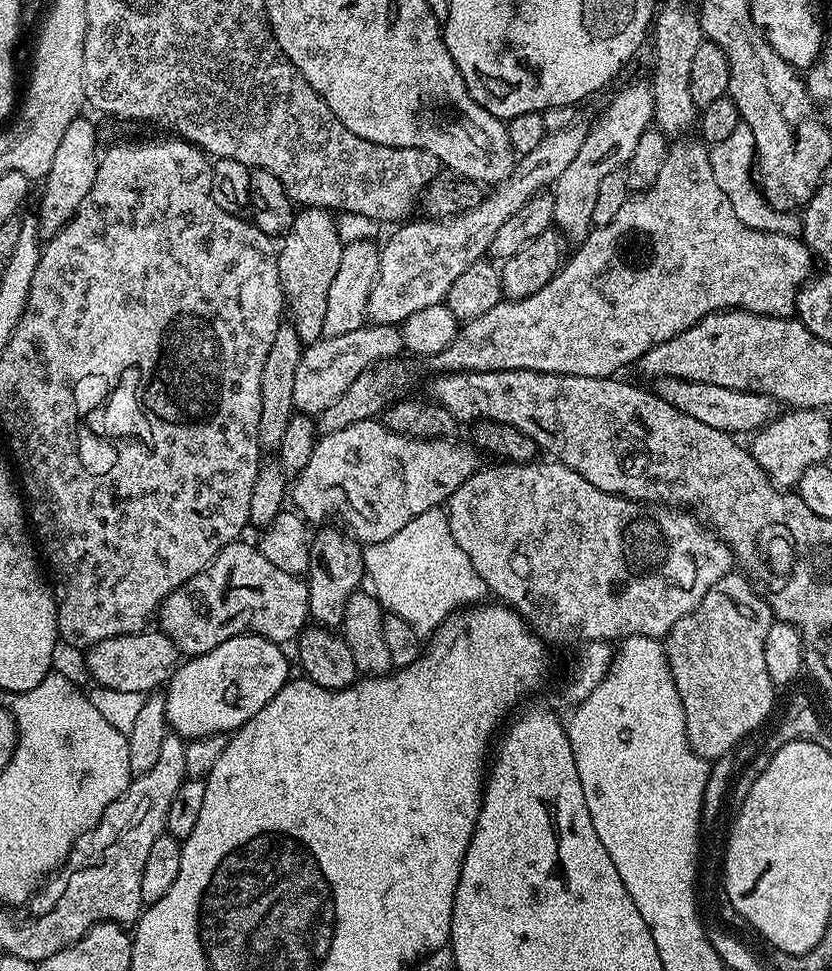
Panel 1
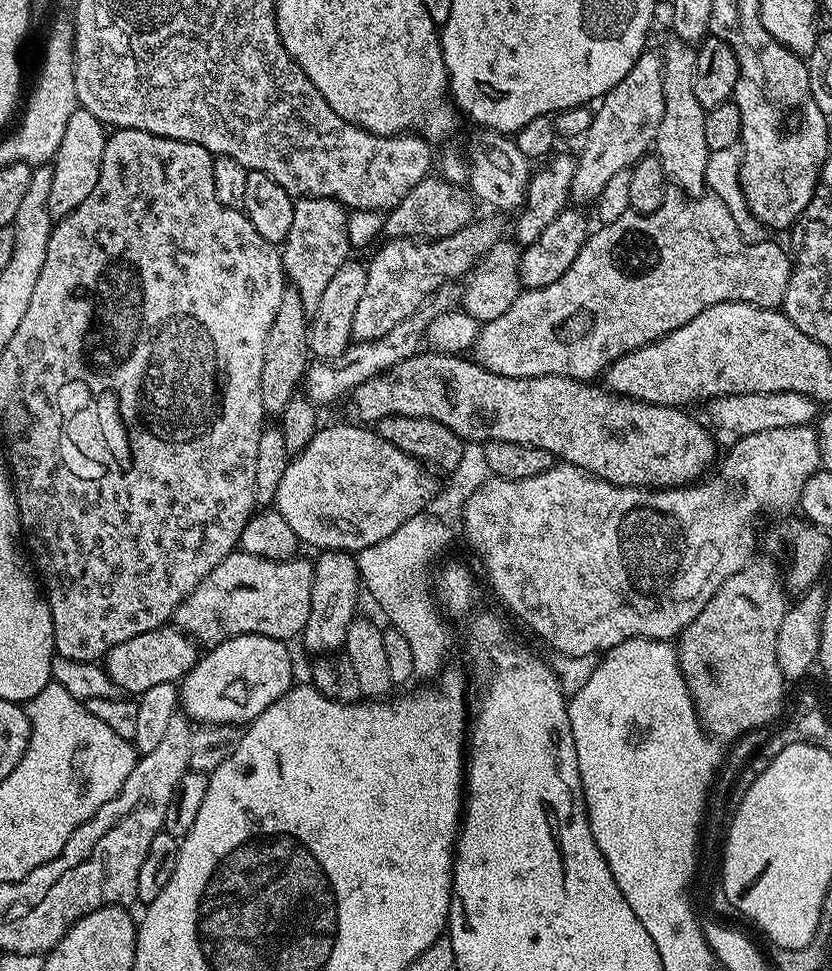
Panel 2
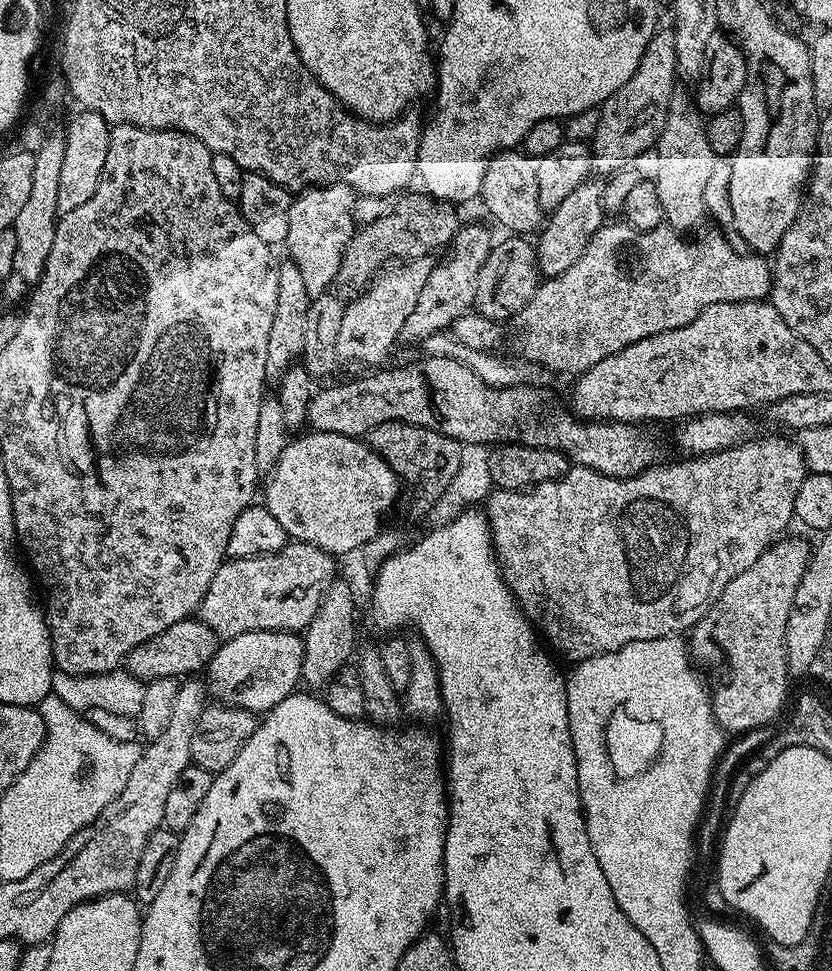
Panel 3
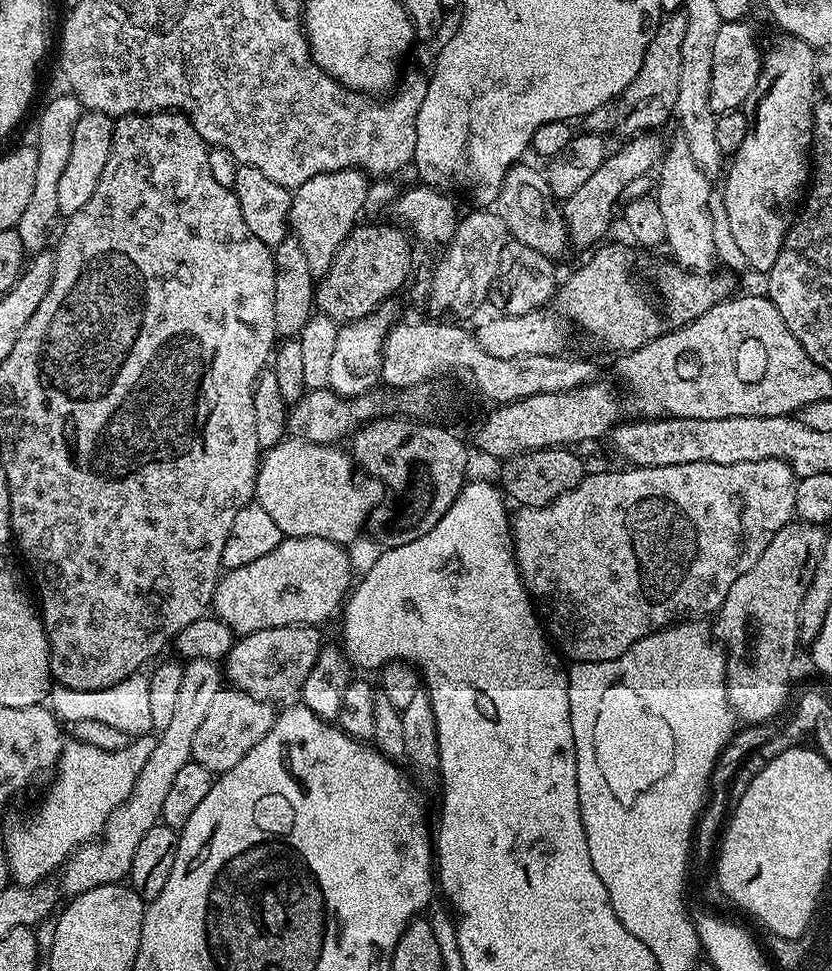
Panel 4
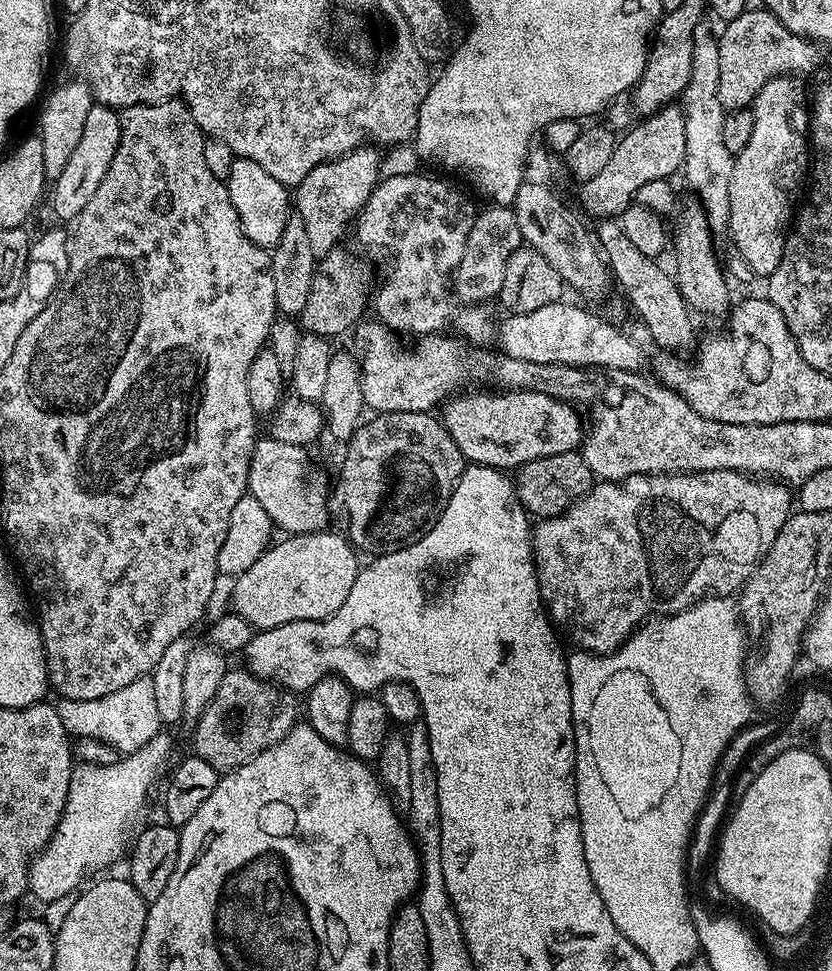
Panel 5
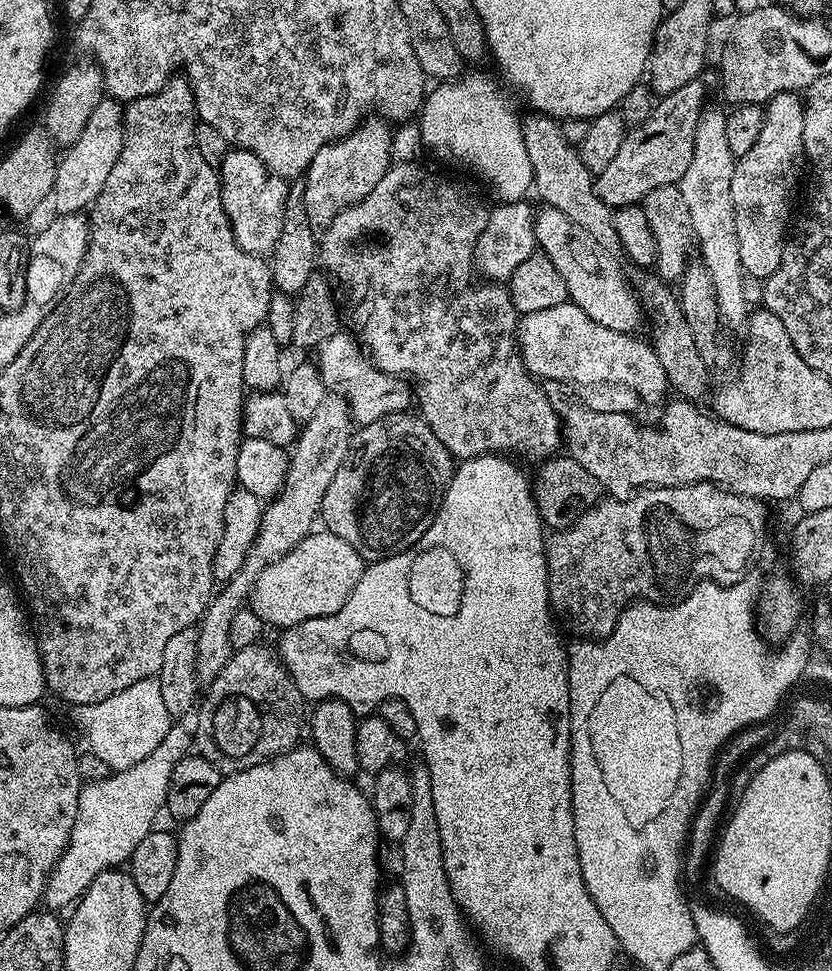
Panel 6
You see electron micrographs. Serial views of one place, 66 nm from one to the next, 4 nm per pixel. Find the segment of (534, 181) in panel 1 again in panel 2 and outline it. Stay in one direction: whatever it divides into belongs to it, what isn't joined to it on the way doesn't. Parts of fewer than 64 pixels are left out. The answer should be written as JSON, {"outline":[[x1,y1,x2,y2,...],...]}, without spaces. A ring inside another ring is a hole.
{"outline":[[479,220,466,225,452,236,441,236,439,240,421,242,416,238,392,238,384,242,388,244,381,243,371,253,372,261,366,264,366,290,362,290,358,310,354,310,353,337,360,342,371,342,378,336,384,336,394,330,398,322,421,311,420,299,423,296,438,291,447,280,459,281,471,272,502,236,498,225]]}

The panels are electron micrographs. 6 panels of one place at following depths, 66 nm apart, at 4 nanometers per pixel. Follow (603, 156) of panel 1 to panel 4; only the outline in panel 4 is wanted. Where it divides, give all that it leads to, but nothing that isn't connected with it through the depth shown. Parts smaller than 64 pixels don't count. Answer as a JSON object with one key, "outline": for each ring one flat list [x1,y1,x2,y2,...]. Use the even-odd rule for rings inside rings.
{"outline":[[683,11,667,13,650,38,650,46,646,46,646,54,642,58,638,74,634,74,634,82,630,82,630,86,626,86,626,90,615,101,618,128,625,132,625,137,660,130,656,128,662,127,668,119,673,119,682,71,682,38,686,38,686,18]]}

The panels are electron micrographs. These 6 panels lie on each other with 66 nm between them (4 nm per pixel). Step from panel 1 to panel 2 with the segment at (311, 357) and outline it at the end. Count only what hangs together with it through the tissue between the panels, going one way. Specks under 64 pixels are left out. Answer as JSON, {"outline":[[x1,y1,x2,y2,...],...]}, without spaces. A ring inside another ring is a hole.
{"outline":[[421,310,410,318,398,322,394,330,390,330,384,336,378,336,371,342,356,342,333,360,317,359,309,363,308,371,302,381,303,391,309,400,317,406,328,404,339,396,347,397,362,382,366,382,371,376,385,372,398,362,408,360,415,356,422,344,422,337,428,329,429,313]]}

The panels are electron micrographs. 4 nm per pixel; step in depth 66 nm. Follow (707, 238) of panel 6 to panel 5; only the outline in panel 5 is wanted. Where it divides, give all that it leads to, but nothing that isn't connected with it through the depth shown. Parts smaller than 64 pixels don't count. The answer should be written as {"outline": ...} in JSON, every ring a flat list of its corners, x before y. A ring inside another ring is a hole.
{"outline":[[701,22,694,30,694,46,690,62,690,80,684,88,682,107,686,118,686,154,682,176,688,179,695,199,704,209,708,226,713,233,724,234,730,222,730,174,734,155,726,150,722,139,725,115,722,102,718,102,718,46,715,35,708,36,707,23]]}

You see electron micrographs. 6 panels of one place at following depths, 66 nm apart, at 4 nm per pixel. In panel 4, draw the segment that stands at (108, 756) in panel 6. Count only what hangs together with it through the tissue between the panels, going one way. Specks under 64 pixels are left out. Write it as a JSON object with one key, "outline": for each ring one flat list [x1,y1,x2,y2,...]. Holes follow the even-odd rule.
{"outline":[[144,674,127,676,114,686,98,690,70,690,56,684,50,692,50,707,68,726,87,721,105,723,114,730,125,732,130,738,139,738,153,731,150,722,150,682]]}

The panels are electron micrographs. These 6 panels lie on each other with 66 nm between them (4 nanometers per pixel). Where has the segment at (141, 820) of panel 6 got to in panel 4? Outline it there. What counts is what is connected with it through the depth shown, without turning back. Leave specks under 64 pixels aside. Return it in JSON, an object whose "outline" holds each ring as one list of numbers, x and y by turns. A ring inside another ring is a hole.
{"outline":[[145,734,139,737,138,742,129,743,128,747,107,752,98,746,86,745,77,742,68,742,64,745,64,751,60,753,60,760,51,777,52,785,40,804,40,809,29,820,16,824,8,832,8,870,11,879,20,886,36,886,41,883,43,876,48,876,57,871,64,861,81,848,83,844,95,841,103,833,104,823,114,814,122,802,134,790,134,782,138,782,138,774,142,774,142,766,146,766,146,760,156,749,156,736]]}

